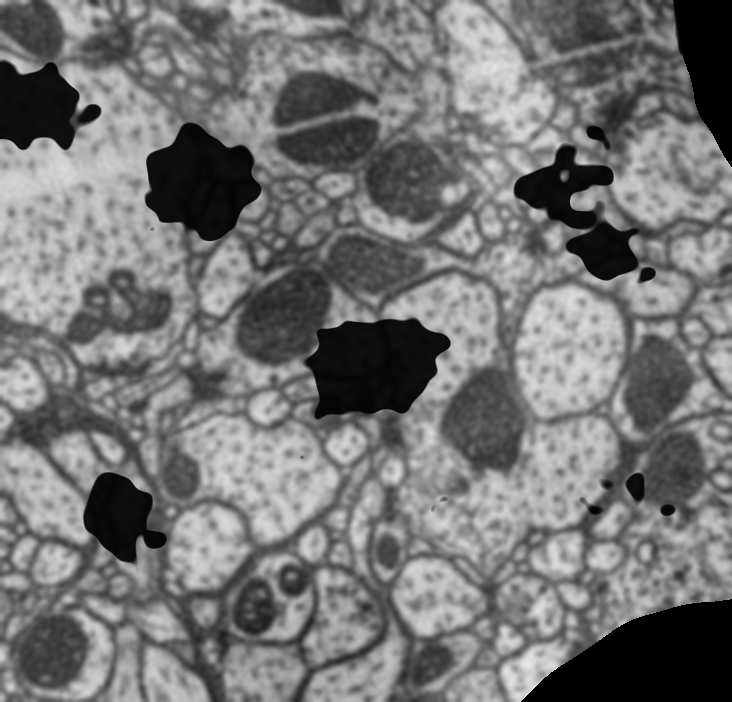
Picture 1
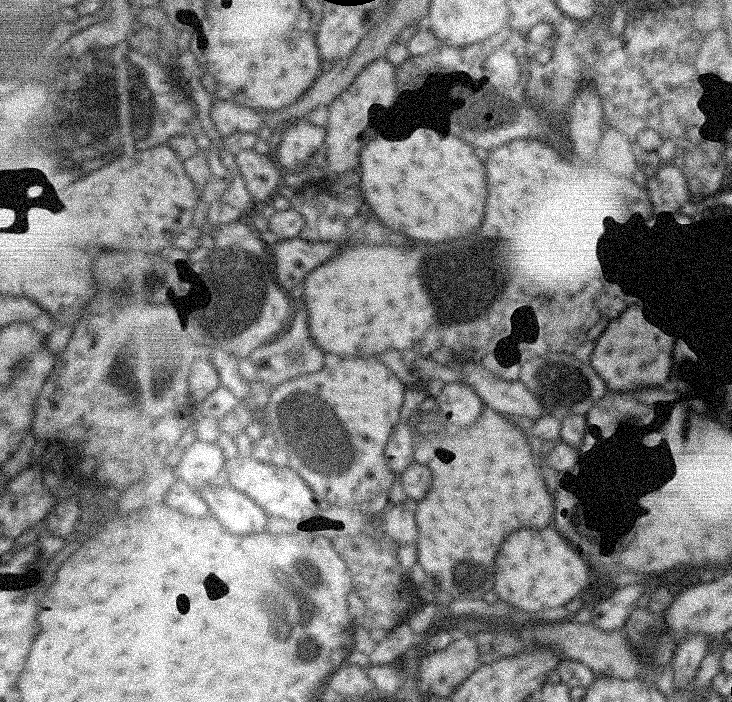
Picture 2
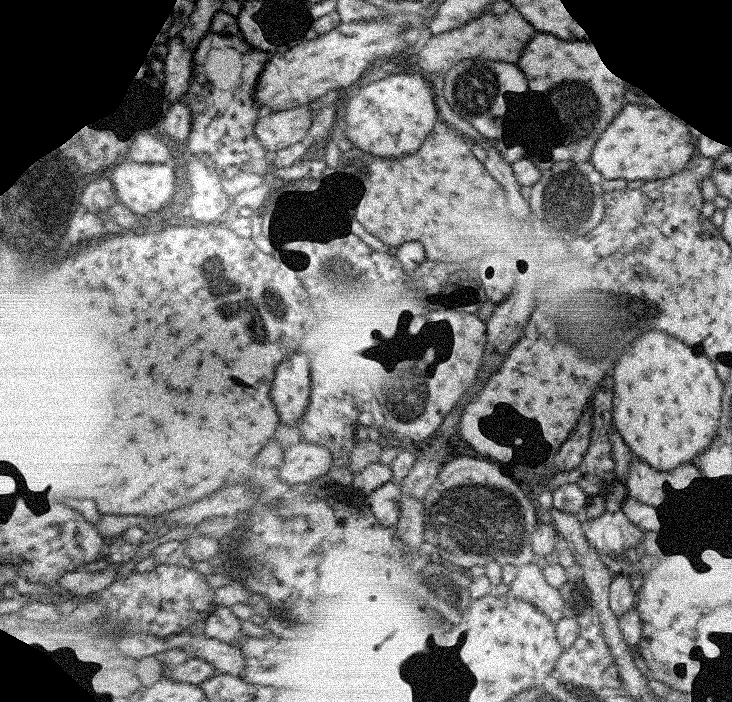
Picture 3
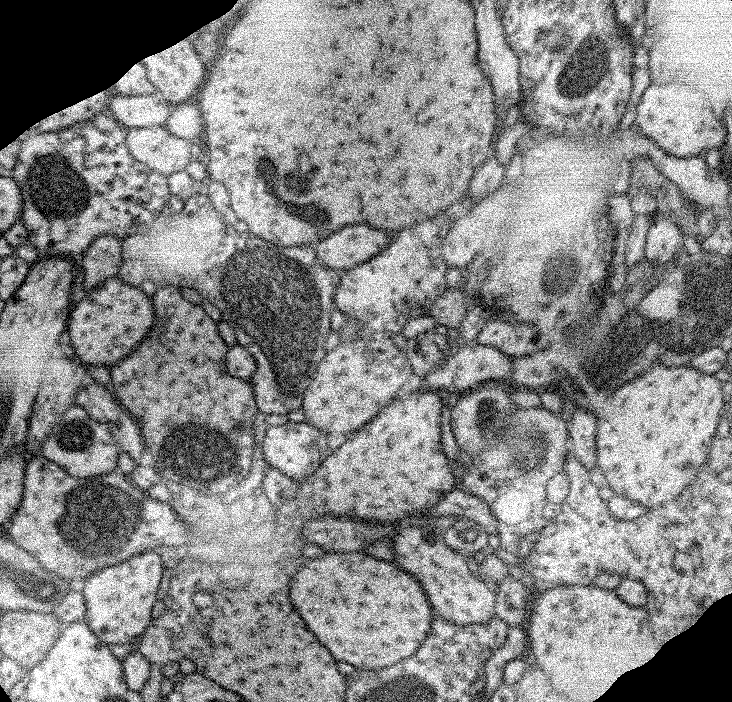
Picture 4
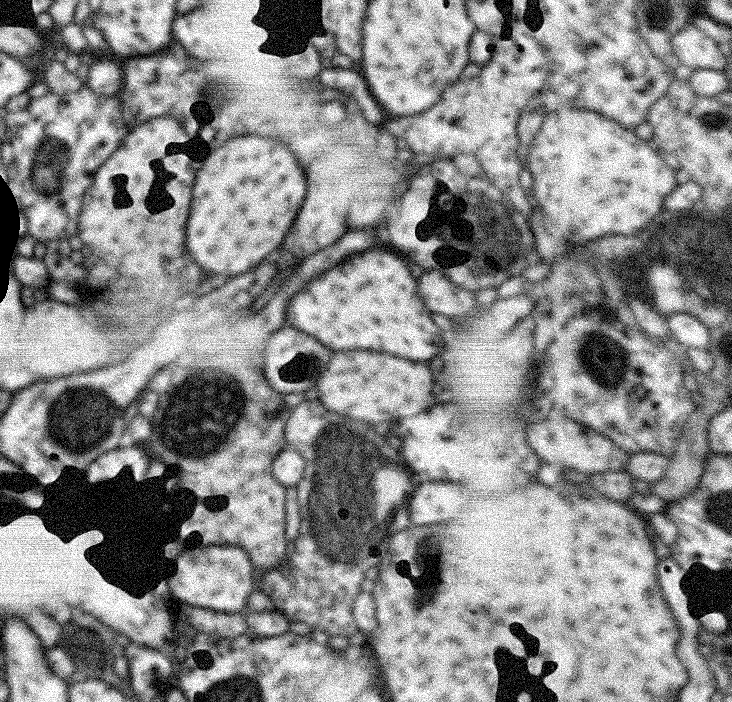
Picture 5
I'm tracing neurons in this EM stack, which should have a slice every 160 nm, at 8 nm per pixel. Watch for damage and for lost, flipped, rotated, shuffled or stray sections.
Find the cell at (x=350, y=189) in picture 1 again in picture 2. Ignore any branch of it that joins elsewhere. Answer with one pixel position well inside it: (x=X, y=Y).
(x=204, y=380)

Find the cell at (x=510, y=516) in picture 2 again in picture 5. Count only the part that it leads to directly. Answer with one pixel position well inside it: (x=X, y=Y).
(x=219, y=425)

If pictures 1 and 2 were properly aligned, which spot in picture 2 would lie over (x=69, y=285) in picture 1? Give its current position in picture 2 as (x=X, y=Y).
(x=261, y=651)

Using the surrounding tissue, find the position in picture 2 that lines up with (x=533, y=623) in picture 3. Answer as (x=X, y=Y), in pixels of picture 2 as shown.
(x=172, y=189)

